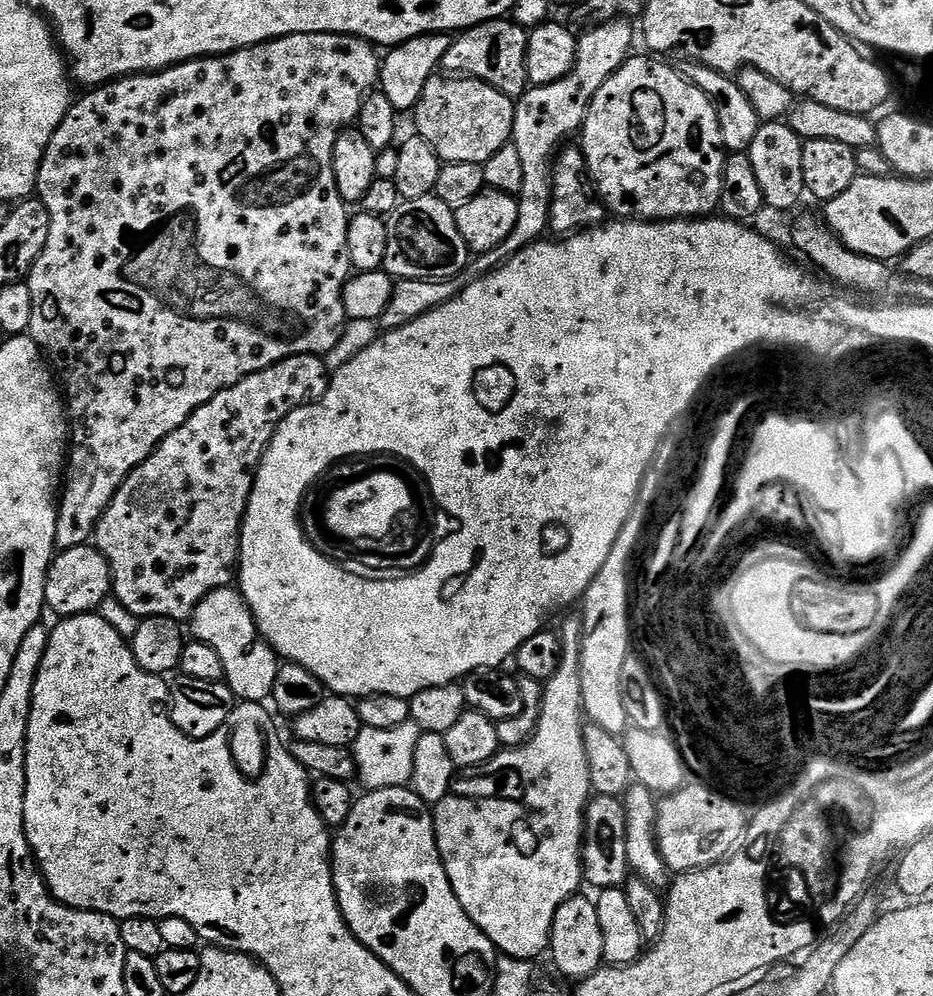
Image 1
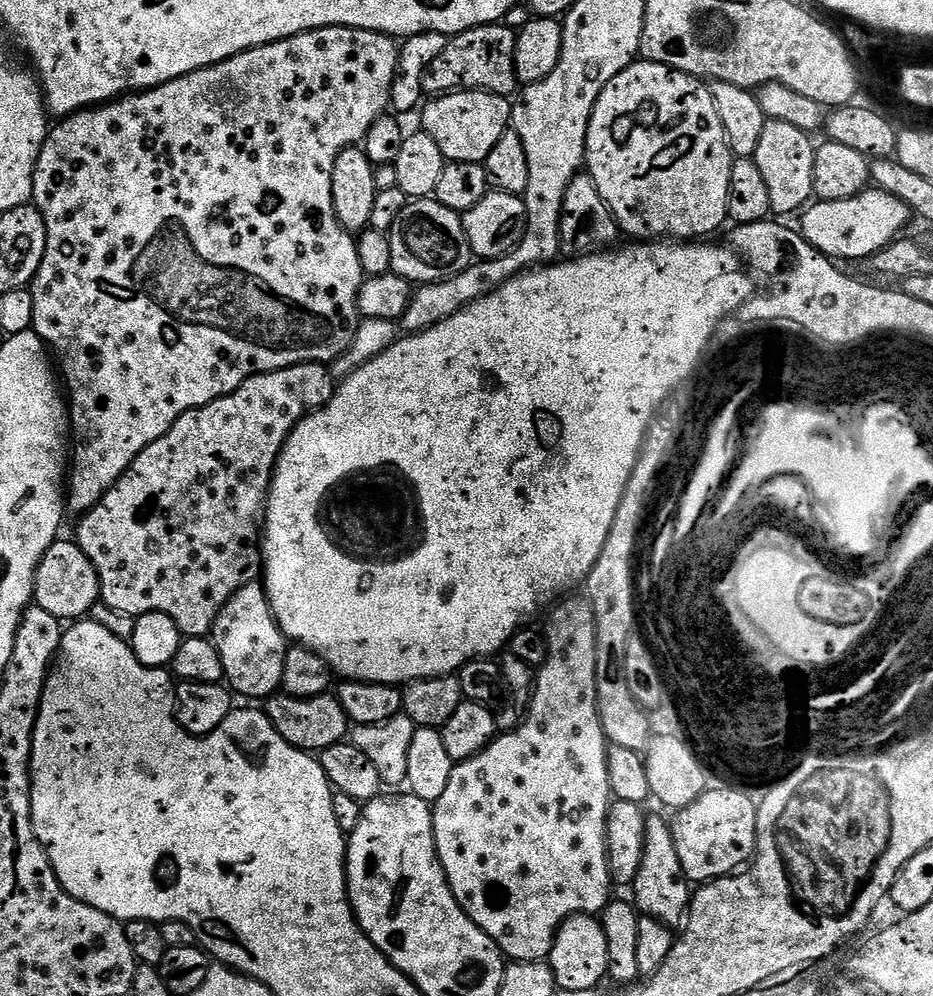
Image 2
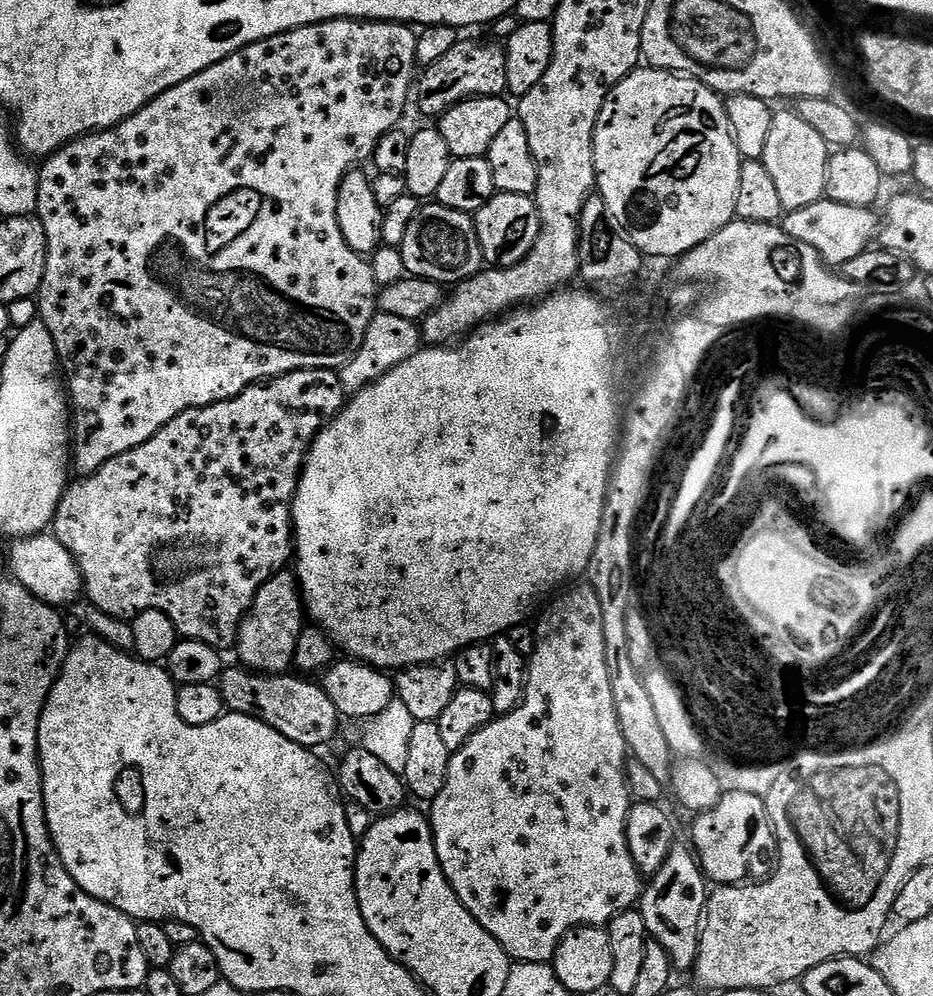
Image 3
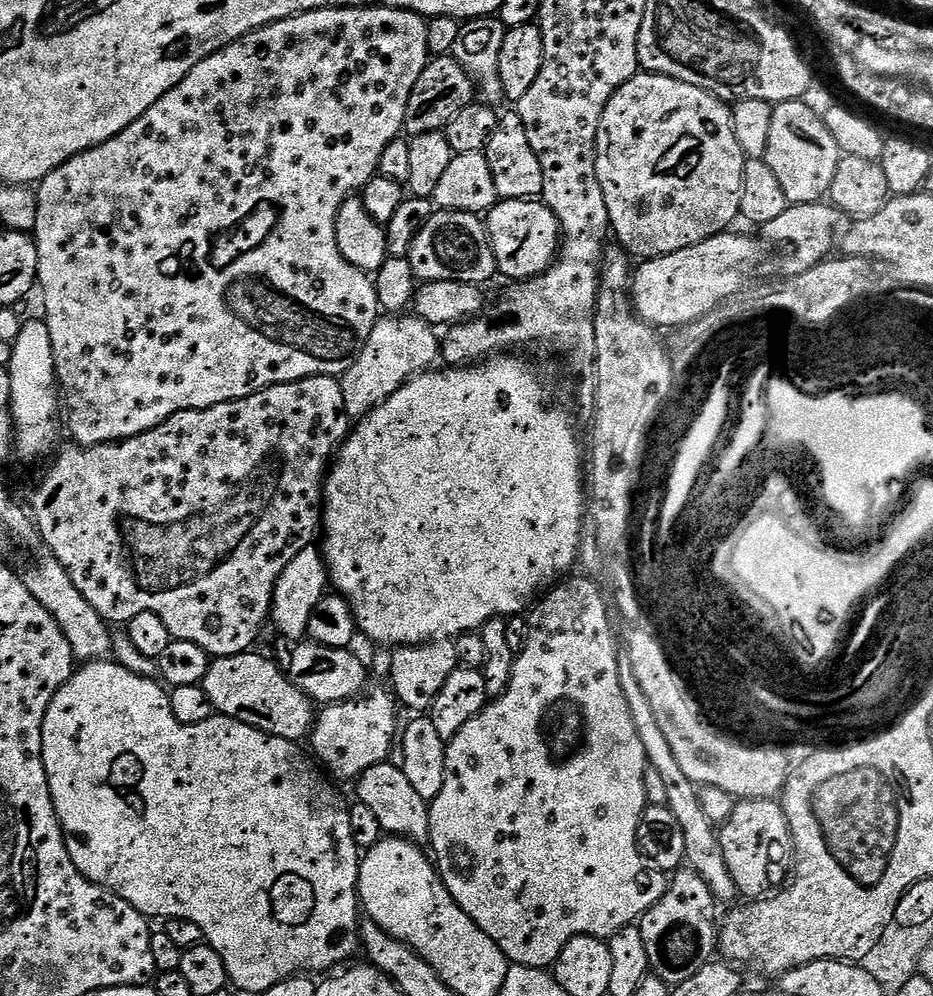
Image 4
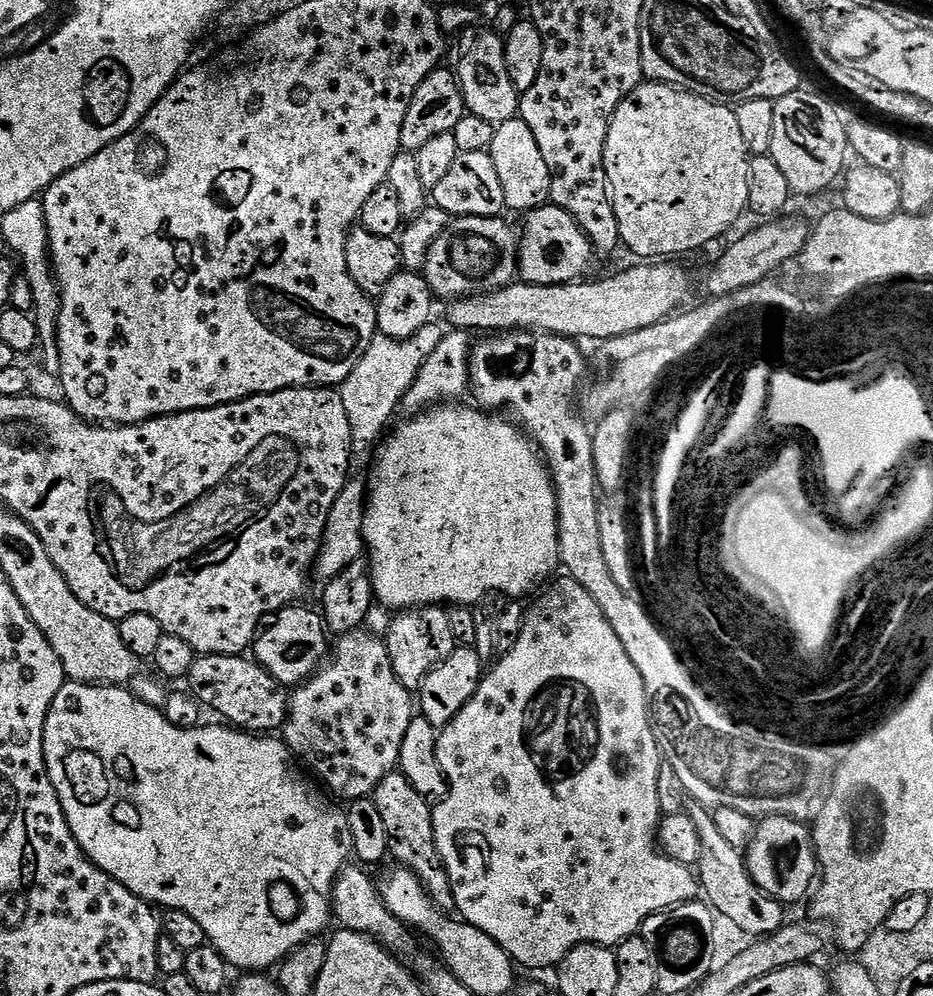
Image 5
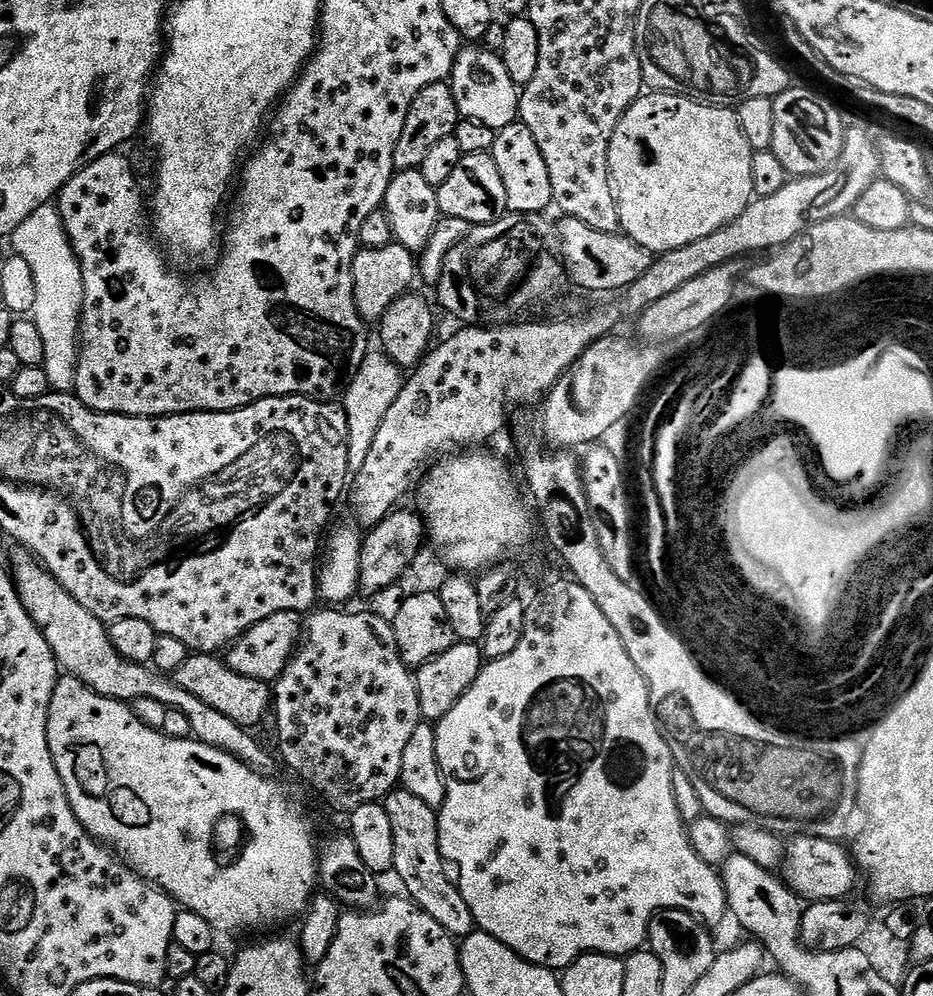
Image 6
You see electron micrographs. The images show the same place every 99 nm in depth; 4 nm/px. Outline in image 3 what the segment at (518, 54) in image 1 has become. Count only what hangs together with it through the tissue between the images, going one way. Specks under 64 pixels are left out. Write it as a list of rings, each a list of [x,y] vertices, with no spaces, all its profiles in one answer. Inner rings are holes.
[[[460,38],[454,50],[442,54],[438,62],[427,65],[419,73],[414,84],[414,104],[420,107],[422,115],[439,118],[448,108],[453,108],[463,100],[470,100],[473,96],[504,96],[507,92],[504,48],[501,45],[479,44],[476,40]]]

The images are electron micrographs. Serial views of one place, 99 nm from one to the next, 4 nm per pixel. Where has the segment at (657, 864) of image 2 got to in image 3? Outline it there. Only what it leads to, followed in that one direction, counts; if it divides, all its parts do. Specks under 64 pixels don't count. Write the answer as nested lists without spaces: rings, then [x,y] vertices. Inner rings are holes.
[[[673,843],[662,867],[643,885],[638,910],[646,922],[649,937],[666,950],[677,973],[695,969],[700,949],[700,929],[704,923],[704,909],[708,907],[710,884],[687,843]]]

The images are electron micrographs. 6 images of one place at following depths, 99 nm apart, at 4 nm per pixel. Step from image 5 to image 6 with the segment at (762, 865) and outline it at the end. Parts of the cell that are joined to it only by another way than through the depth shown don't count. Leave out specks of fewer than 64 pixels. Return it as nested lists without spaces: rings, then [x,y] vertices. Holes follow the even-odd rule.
[[[793,836],[787,841],[782,879],[805,902],[842,900],[853,895],[858,869],[855,859],[843,843],[817,836]]]

